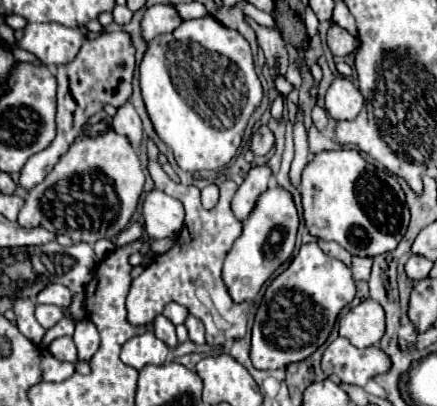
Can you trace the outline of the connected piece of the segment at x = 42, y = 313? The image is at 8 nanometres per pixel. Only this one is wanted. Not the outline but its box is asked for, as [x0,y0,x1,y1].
[35,305,63,329]

